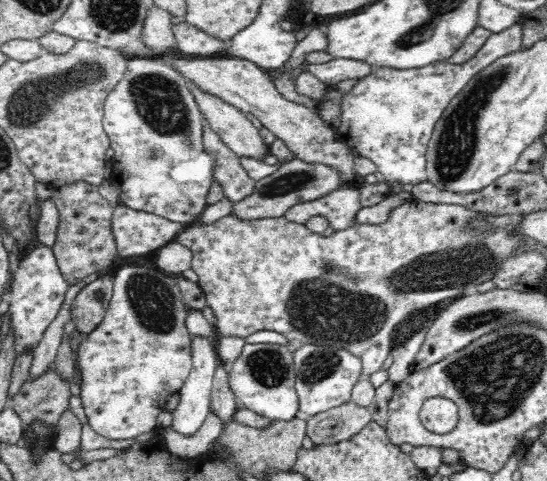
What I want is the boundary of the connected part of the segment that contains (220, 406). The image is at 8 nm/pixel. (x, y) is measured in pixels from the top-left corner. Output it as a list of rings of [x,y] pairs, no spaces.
[[[219,363],[213,378],[210,410],[218,416],[224,429],[230,422],[235,422],[234,416],[239,407],[236,395],[230,388],[227,369]]]

